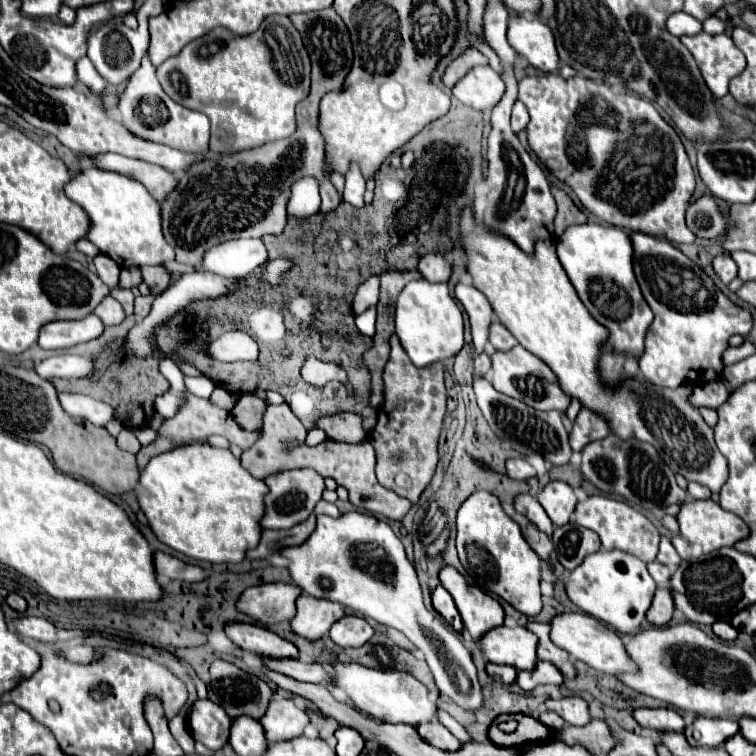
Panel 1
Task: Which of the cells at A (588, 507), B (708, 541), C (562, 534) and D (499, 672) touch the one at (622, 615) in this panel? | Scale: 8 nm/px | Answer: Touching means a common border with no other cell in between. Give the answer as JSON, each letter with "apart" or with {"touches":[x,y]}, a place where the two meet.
{"A":{"touches":[626,551]},"B":"apart","C":{"touches":[584,558]},"D":"apart"}

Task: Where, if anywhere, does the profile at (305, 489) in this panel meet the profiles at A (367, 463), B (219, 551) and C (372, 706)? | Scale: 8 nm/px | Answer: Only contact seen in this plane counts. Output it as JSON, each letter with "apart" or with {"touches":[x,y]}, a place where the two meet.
{"A":{"touches":[297,468]},"B":{"touches":[263,503]},"C":"apart"}

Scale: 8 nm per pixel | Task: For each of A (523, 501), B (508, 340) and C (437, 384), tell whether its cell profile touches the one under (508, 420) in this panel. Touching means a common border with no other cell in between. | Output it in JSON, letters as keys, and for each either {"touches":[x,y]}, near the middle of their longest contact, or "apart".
{"A":"apart","B":"apart","C":"apart"}

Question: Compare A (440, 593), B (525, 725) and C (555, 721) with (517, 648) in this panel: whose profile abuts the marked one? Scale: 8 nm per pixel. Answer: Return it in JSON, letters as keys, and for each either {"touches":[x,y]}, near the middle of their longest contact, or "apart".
{"A":"apart","B":"apart","C":"apart"}

